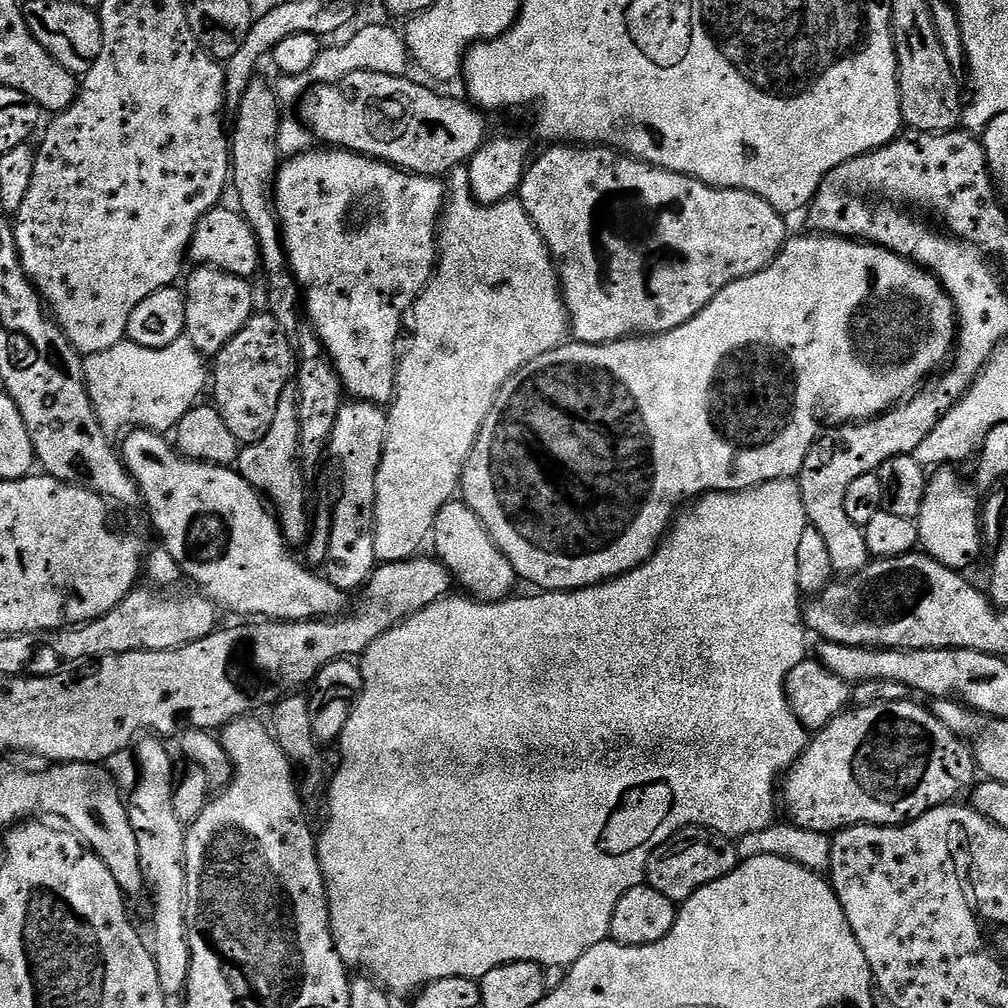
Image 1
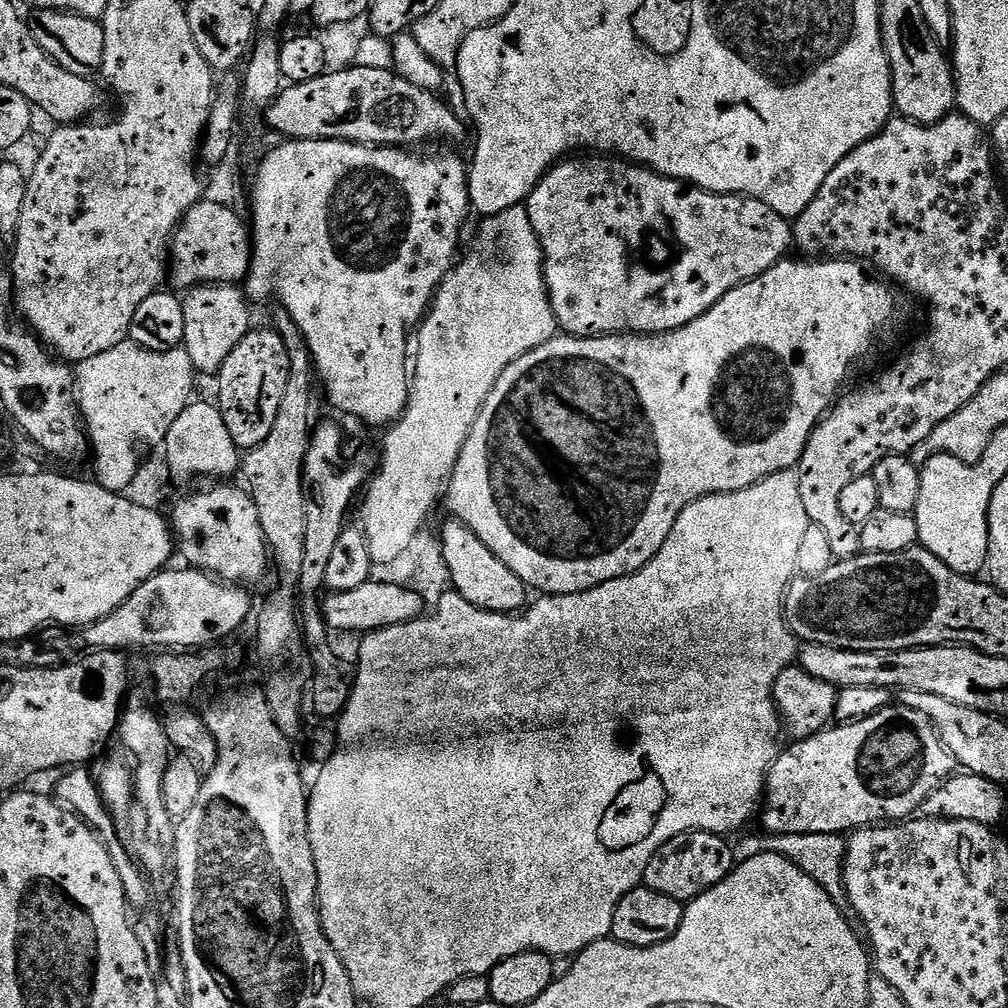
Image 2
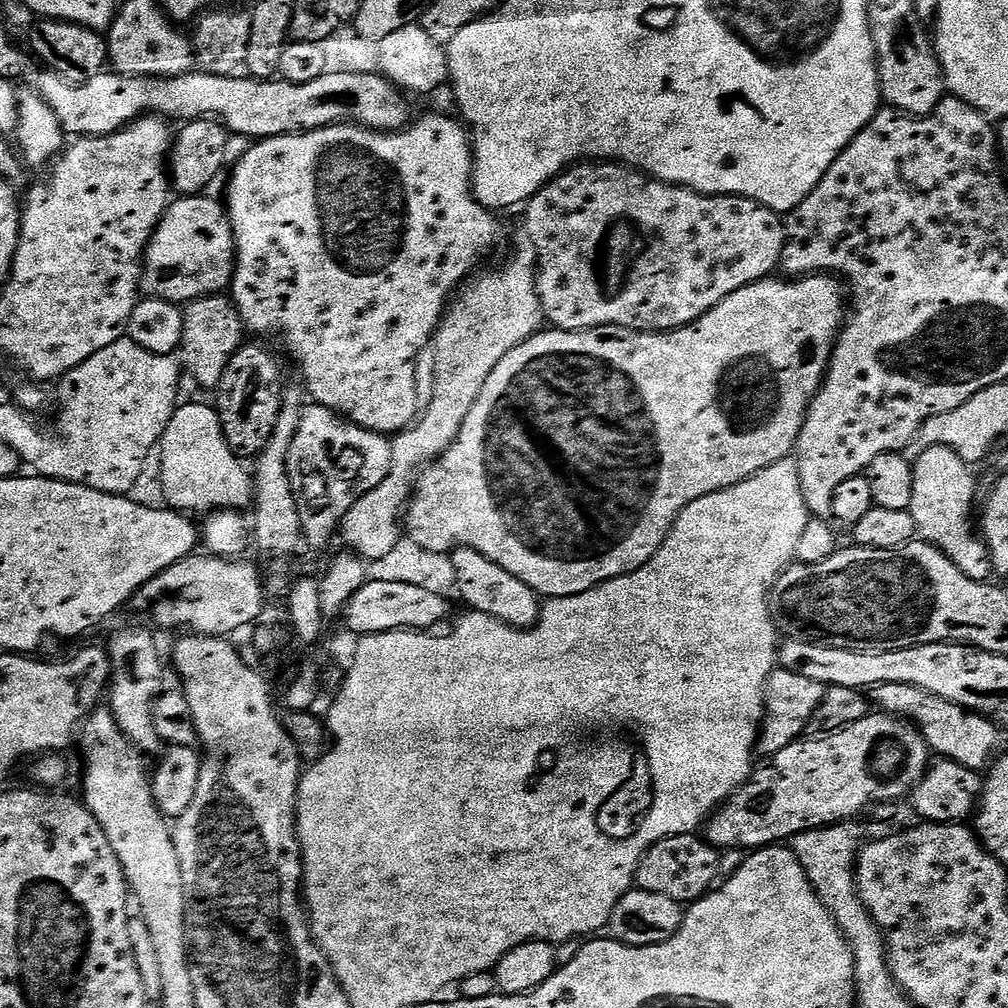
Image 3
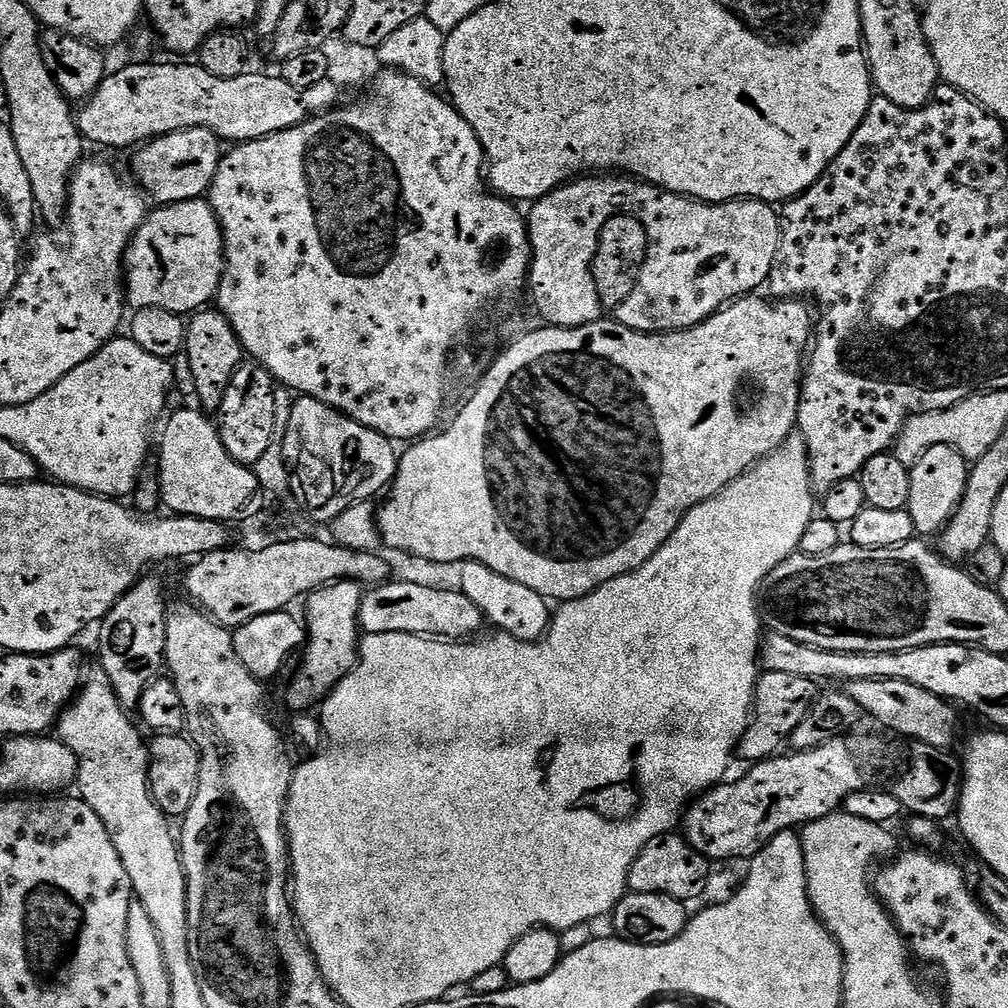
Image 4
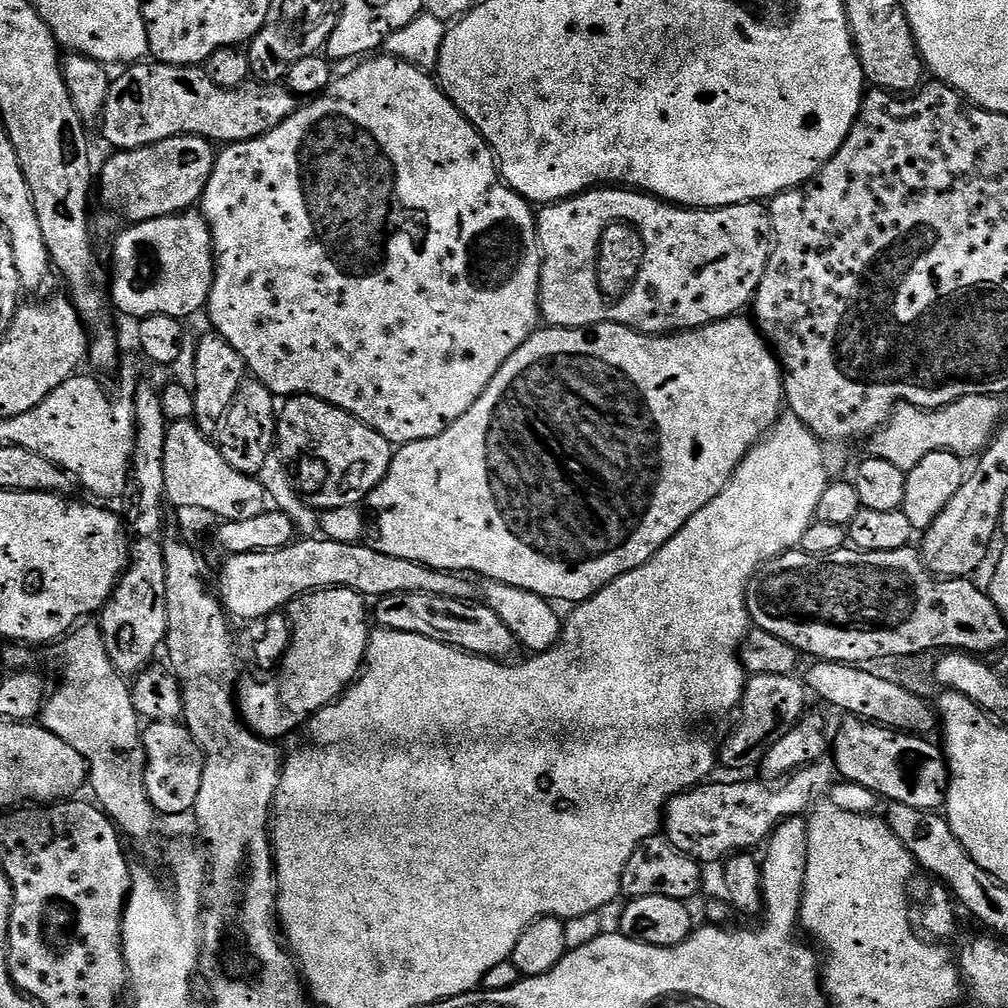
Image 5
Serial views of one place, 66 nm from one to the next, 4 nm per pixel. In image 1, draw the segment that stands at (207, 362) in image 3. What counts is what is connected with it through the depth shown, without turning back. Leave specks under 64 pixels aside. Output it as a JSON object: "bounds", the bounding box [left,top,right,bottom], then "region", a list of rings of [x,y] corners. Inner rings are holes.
{"bounds":[183,266,254,358],"region":[[[196,266],[187,273],[188,288],[183,289],[186,302],[186,339],[194,344],[205,358],[219,354],[230,338],[234,338],[254,315],[252,288],[243,276],[234,276],[220,268]]]}

